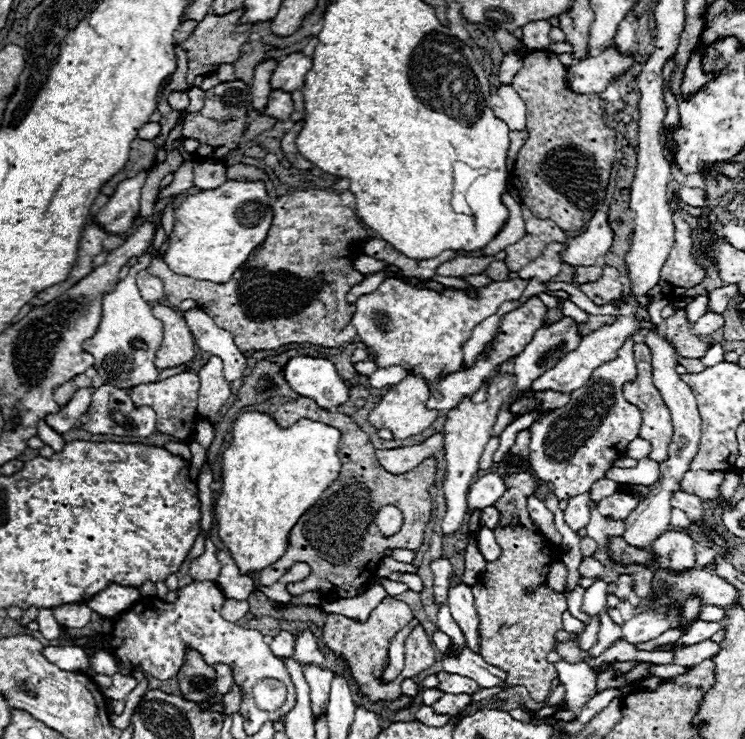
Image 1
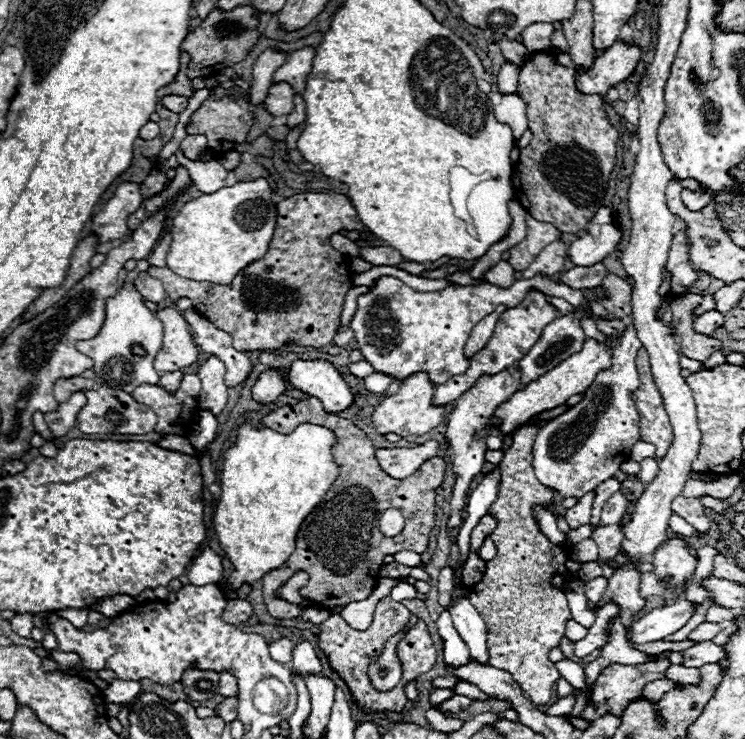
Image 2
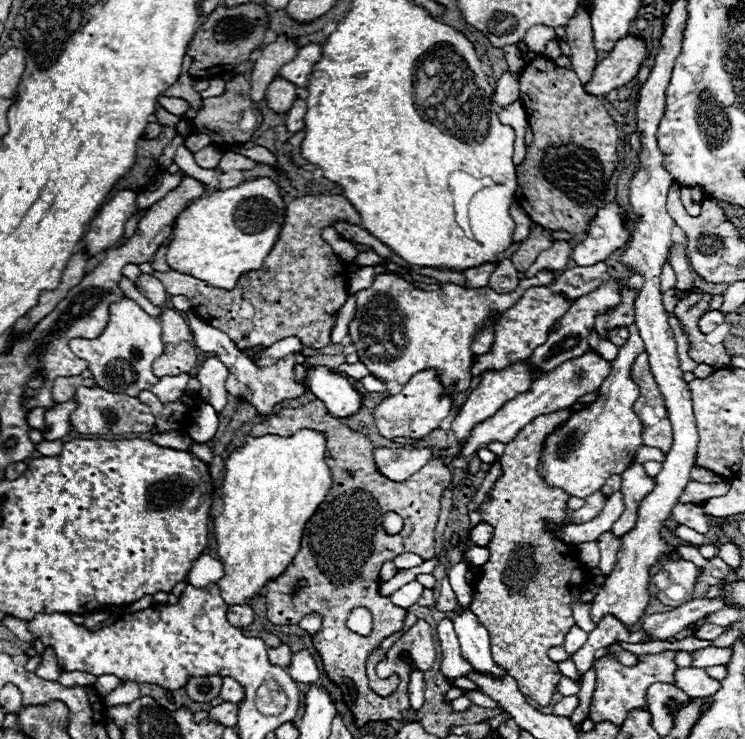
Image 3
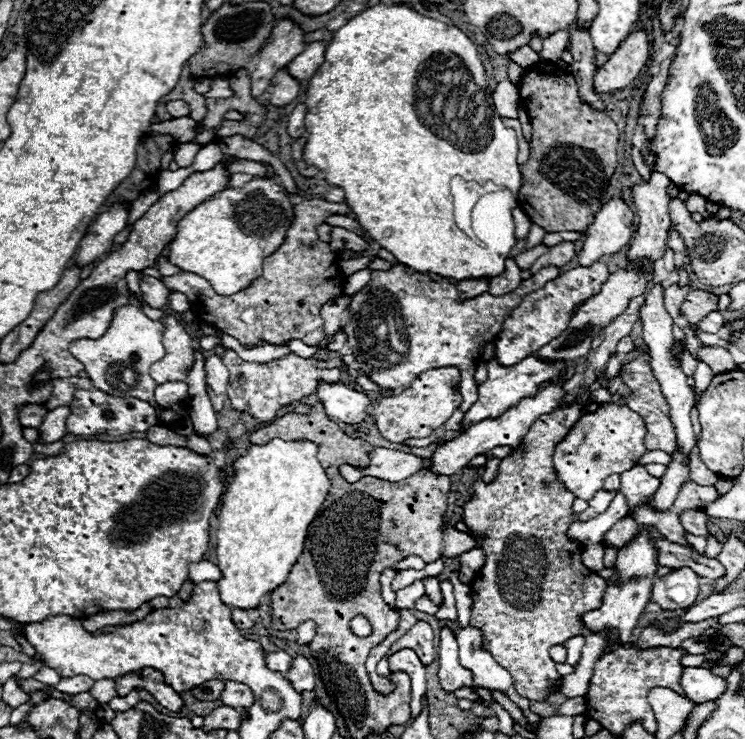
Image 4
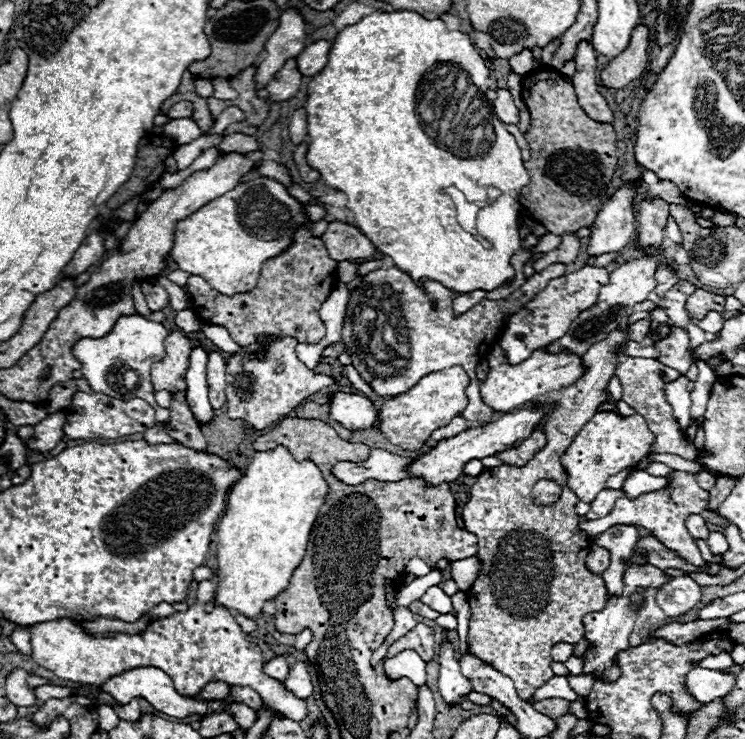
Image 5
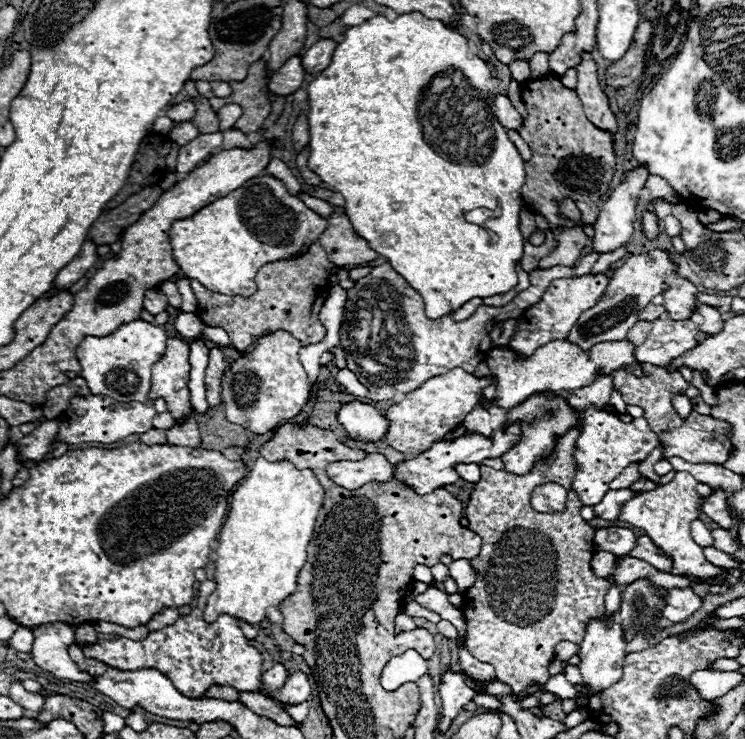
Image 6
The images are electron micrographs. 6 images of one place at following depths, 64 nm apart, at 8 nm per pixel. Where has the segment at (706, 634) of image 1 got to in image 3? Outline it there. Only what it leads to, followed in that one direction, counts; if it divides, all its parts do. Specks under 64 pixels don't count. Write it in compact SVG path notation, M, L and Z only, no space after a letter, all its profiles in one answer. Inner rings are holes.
M704 624L704 626L700 626L692 636L694 636L694 638L700 638L700 640L714 640L714 638L718 638L722 632L724 632L722 626Z

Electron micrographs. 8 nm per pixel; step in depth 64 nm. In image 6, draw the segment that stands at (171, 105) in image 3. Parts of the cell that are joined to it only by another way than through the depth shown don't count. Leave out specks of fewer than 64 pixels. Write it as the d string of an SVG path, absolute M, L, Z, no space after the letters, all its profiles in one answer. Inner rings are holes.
M180 102L172 108L166 110L166 116L172 118L174 122L182 122L182 120L192 120L196 114L196 106L192 102Z

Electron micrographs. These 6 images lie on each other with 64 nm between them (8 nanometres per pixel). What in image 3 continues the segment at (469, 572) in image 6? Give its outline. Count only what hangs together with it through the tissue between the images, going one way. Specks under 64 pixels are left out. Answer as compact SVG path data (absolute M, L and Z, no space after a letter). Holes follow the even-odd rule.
M470 546L466 556L468 556L468 564L470 566L482 566L484 562L488 562L490 550L486 546Z

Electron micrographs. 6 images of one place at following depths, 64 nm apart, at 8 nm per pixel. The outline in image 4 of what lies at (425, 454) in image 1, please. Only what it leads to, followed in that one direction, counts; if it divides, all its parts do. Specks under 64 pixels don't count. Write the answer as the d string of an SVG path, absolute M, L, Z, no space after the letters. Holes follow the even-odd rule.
M374 448L370 454L370 466L366 470L358 470L354 466L340 466L340 474L348 482L356 482L362 476L376 476L382 480L390 482L400 482L422 470L426 464L424 458L400 452L400 450L390 450L390 448Z

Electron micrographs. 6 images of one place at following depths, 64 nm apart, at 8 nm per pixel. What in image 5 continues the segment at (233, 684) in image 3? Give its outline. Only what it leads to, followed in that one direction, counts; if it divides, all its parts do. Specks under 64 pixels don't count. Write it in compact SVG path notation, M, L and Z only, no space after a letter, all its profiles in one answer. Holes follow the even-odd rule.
M230 686L230 696L224 698L224 702L226 702L226 704L242 702L242 704L246 704L246 706L252 706L252 710L258 710L260 704L262 704L260 696L258 696L254 690L246 688L246 686Z

